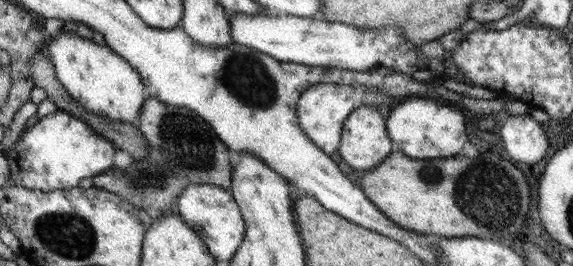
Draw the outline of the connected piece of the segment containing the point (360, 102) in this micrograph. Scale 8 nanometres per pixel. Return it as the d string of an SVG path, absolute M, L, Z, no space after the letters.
M321 83L310 86L302 94L302 98L298 102L298 121L303 132L306 132L306 135L319 148L322 148L323 152L333 154L340 147L342 138L341 130L344 130L346 120L355 110L362 106L371 105L390 108L399 101L393 95L374 91L373 89L359 85Z

